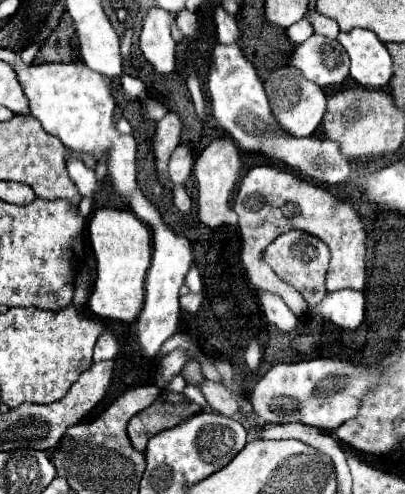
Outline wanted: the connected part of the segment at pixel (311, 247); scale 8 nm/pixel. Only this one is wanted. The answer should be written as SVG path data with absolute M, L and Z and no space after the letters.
M287 231L283 235L279 235L263 253L263 261L289 285L293 285L303 299L309 303L309 307L317 305L323 295L327 293L325 289L325 273L327 273L327 265L329 265L329 249L327 245L313 237L307 235L303 231Z

